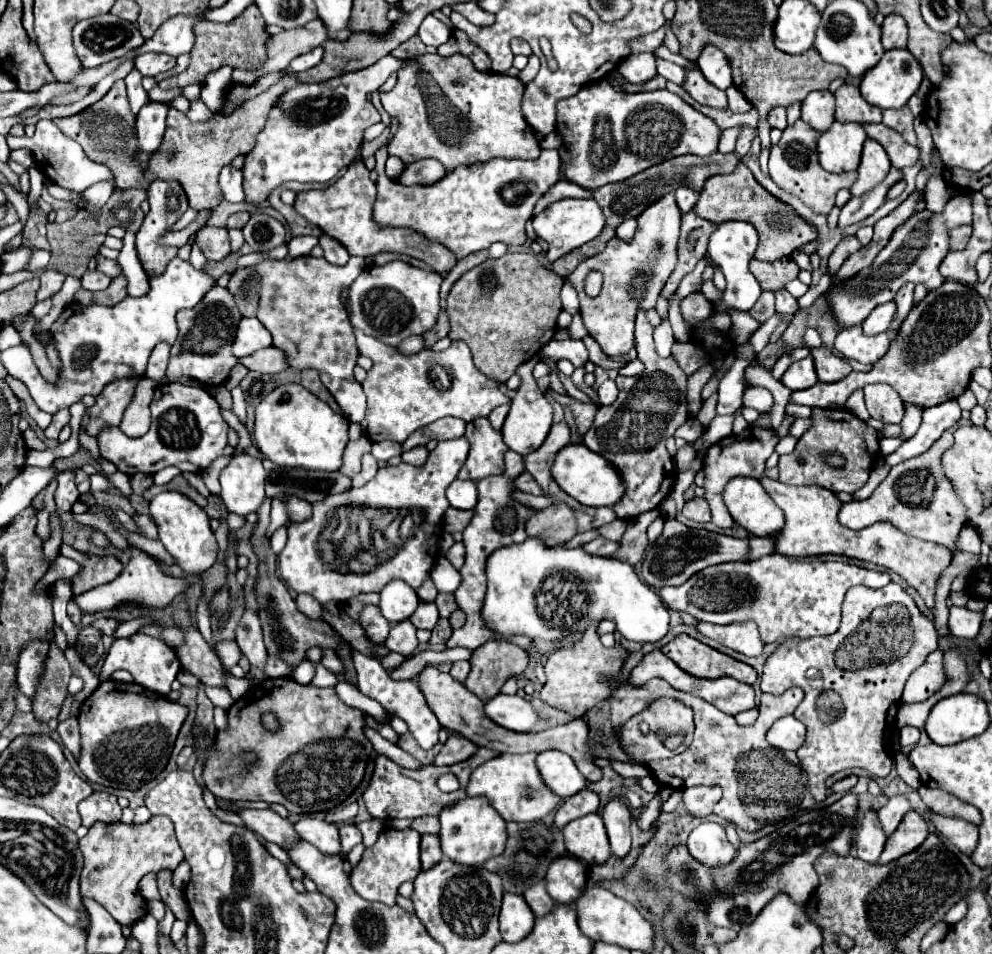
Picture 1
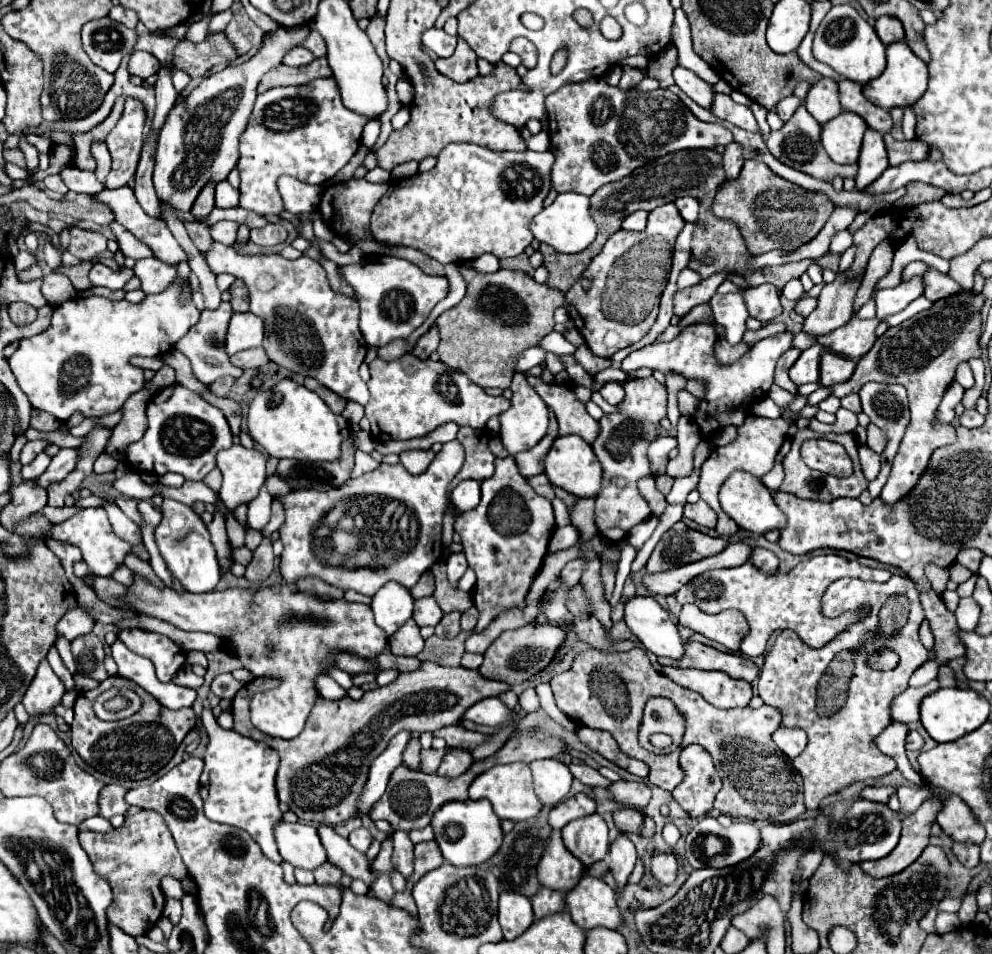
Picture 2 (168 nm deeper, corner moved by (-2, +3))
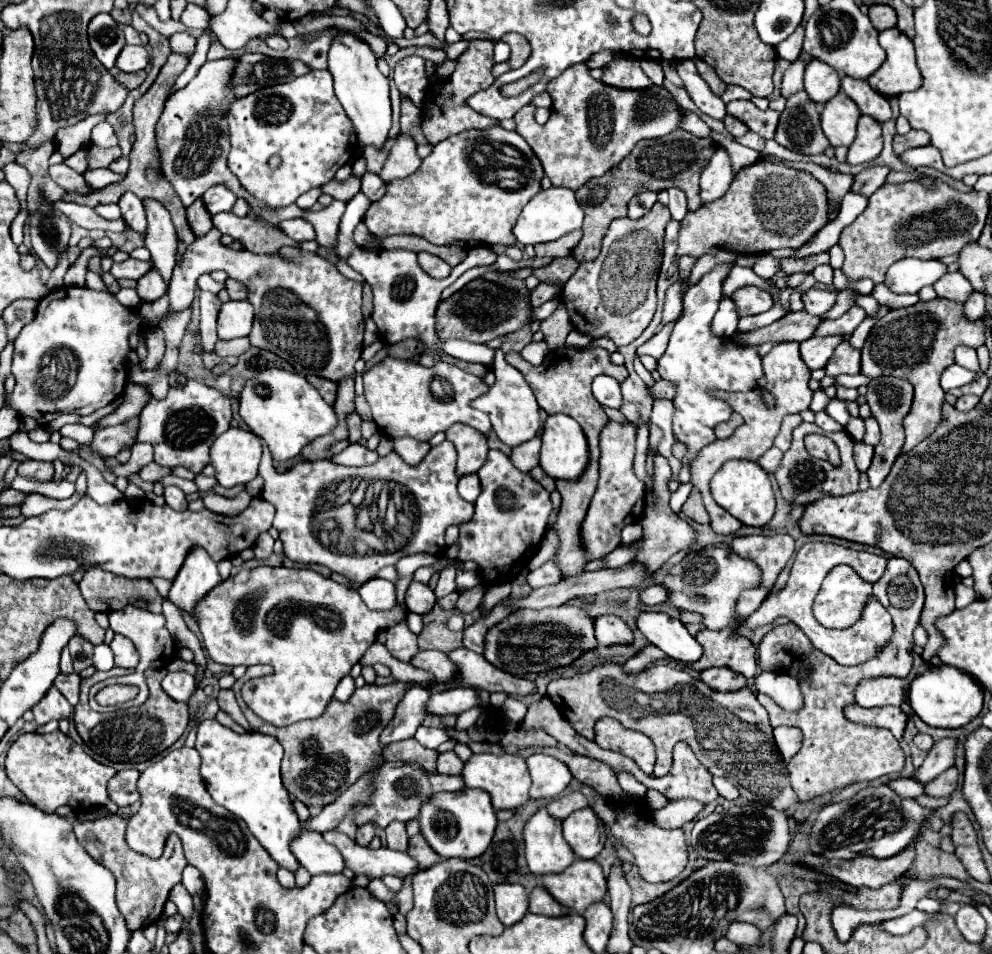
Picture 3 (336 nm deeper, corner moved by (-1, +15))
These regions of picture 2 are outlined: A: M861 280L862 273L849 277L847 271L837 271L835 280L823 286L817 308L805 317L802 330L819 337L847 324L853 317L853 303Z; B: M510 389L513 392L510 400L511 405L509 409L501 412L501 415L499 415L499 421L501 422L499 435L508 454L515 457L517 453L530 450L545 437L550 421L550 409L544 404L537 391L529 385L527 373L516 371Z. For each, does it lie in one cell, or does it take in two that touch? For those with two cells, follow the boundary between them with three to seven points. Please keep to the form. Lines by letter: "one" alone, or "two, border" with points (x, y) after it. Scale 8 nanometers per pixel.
A: one
B: one

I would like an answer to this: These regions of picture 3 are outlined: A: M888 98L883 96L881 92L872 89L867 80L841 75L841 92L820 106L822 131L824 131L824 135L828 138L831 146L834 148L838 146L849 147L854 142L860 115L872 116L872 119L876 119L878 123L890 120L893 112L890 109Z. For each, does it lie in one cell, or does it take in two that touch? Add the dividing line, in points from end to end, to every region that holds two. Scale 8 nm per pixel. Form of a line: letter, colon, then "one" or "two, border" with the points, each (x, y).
A: two, border (841, 91), (855, 103), (861, 114)

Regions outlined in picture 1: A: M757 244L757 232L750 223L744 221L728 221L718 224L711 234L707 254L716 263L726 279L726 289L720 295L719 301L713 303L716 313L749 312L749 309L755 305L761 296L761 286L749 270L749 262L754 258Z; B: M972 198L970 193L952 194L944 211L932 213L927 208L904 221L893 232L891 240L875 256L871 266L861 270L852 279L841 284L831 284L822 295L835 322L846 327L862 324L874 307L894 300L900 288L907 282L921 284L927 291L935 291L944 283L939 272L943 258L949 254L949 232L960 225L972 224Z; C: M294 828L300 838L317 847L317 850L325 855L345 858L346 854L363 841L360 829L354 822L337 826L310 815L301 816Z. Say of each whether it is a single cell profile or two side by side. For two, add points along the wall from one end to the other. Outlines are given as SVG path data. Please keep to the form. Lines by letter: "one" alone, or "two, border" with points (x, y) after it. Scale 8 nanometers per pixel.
A: one
B: one
C: two, border (338, 826), (339, 845), (344, 855)

